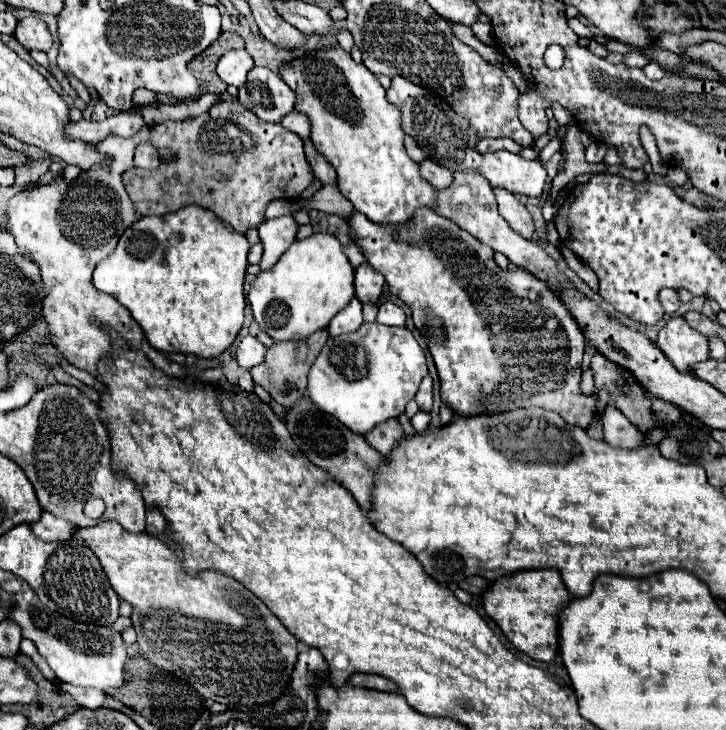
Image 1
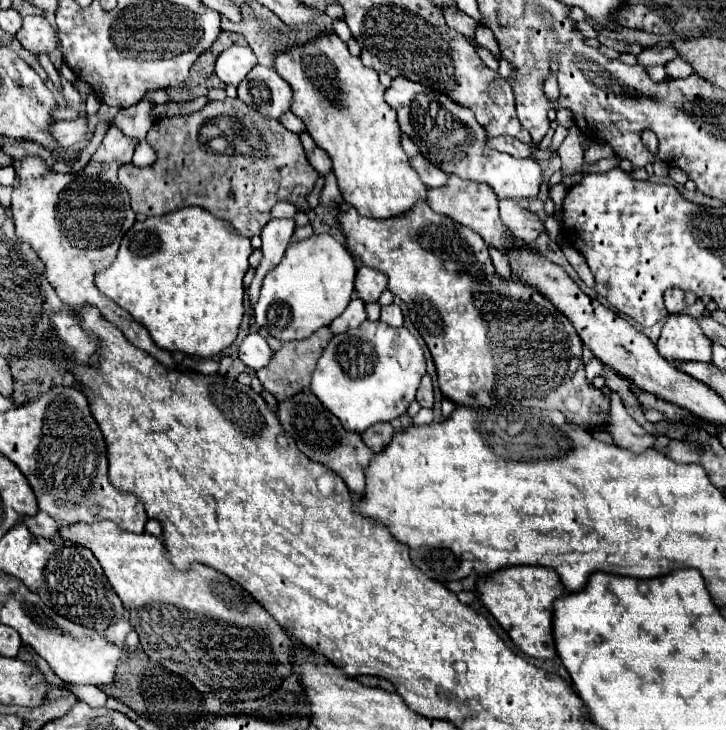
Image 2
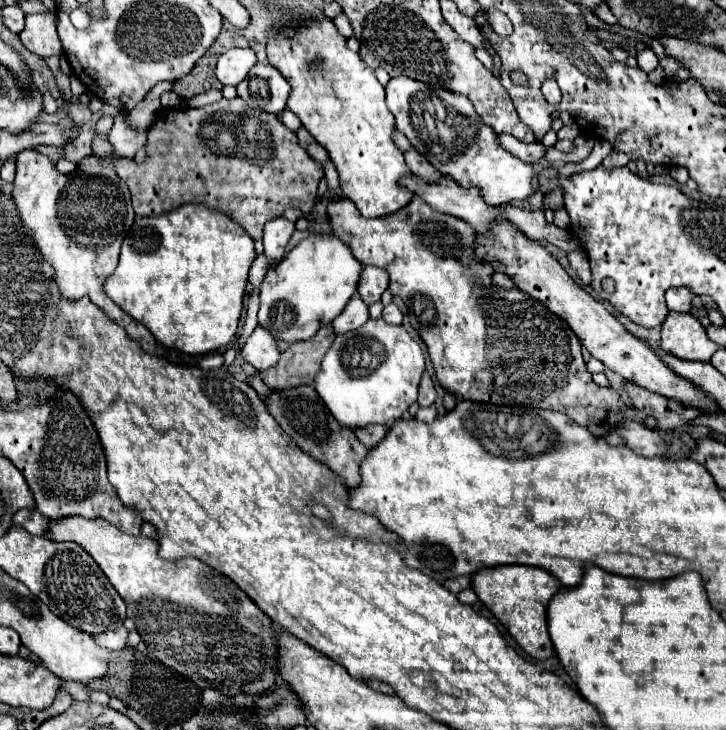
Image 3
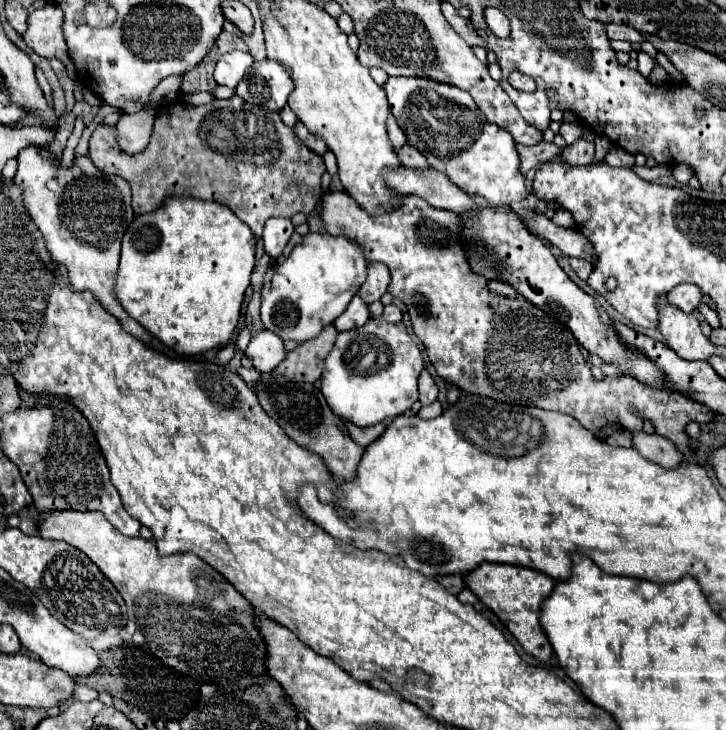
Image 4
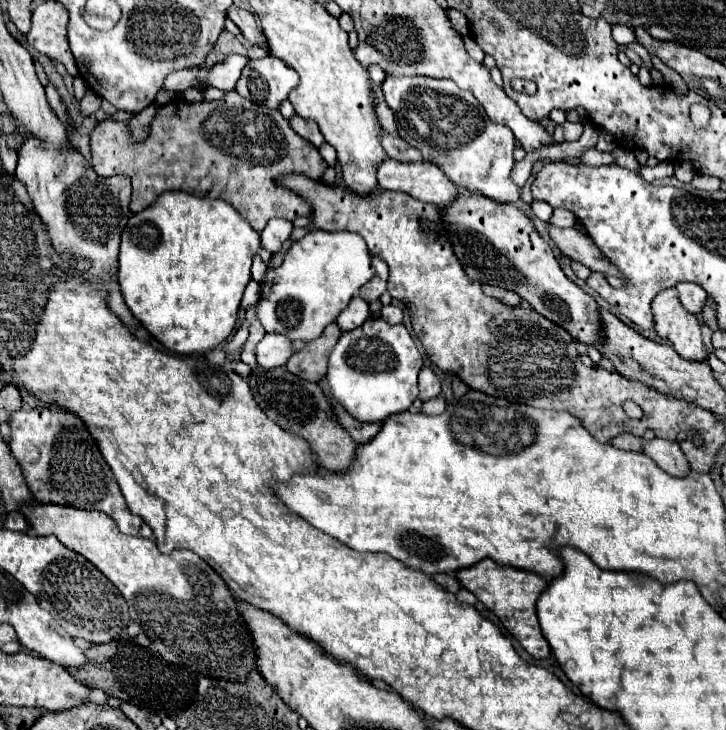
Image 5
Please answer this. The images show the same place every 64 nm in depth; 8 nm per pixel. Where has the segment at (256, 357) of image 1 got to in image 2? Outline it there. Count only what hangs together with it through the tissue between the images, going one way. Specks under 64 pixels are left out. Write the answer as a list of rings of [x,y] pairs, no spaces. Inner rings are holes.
[[[250,332],[240,344],[240,352],[238,352],[238,358],[254,370],[268,366],[272,356],[274,356],[274,350],[268,346],[266,338],[260,332]]]

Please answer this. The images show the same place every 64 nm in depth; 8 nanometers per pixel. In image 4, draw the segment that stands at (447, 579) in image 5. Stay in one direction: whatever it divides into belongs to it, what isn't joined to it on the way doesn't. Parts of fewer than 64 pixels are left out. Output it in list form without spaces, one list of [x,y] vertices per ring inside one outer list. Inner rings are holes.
[[[440,576],[440,578],[436,578],[448,592],[452,592],[452,594],[458,594],[462,588],[464,588],[464,578],[462,576]]]

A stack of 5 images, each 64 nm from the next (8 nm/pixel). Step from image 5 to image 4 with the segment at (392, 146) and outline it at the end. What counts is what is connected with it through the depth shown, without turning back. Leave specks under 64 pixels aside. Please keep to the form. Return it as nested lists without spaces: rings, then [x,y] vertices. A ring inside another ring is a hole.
[[[404,144],[400,148],[394,148],[394,152],[400,156],[400,162],[412,170],[426,170],[428,168],[428,162],[426,158],[410,144]]]

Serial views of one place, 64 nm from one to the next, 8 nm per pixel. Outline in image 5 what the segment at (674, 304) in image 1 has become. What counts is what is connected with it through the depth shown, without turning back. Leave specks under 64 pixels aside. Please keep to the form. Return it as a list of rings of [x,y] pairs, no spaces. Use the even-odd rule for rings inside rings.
[[[680,282],[676,284],[676,290],[680,294],[680,302],[688,312],[700,312],[708,294],[704,292],[702,286],[694,284],[694,282]]]

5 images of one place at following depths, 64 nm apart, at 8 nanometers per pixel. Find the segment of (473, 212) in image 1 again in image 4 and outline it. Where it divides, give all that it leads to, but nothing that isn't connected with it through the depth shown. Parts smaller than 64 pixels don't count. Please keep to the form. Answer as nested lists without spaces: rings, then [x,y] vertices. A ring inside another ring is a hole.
[[[400,166],[396,170],[386,168],[384,180],[386,186],[398,194],[414,194],[432,204],[434,208],[452,210],[456,214],[468,214],[476,204],[472,196],[456,188],[456,184],[448,180],[448,176],[436,172],[434,168],[428,170],[412,170],[406,166]]]

